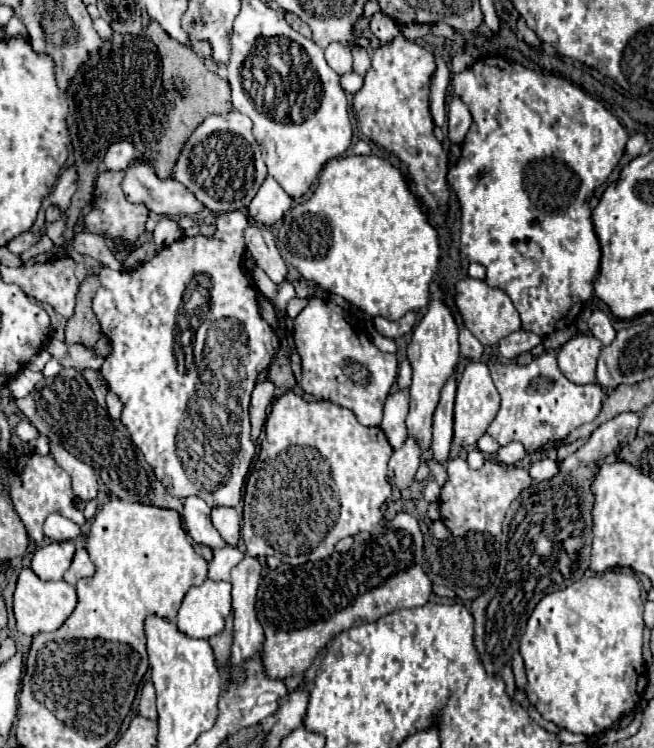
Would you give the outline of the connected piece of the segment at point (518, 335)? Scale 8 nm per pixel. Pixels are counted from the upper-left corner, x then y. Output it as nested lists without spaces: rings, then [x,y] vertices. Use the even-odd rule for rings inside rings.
[[[515,331],[511,335],[507,335],[505,339],[499,341],[497,349],[503,357],[507,359],[515,359],[517,355],[525,353],[525,351],[531,351],[535,345],[541,343],[541,337],[535,335],[535,333],[529,333],[529,331]]]

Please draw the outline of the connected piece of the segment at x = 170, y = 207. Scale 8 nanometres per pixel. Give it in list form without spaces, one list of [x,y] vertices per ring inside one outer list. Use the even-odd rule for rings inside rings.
[[[151,165],[129,167],[123,181],[123,193],[131,203],[145,203],[151,213],[169,217],[197,215],[205,205],[177,179],[159,179]]]

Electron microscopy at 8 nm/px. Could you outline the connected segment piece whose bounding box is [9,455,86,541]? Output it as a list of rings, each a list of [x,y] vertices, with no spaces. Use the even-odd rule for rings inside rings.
[[[31,455],[31,459],[27,461],[23,473],[11,473],[9,477],[9,493],[11,493],[11,501],[15,505],[17,515],[21,517],[29,537],[33,541],[41,541],[43,537],[43,521],[49,513],[61,513],[69,519],[73,519],[77,525],[85,524],[83,513],[73,505],[73,489],[71,489],[71,477],[51,459],[51,455],[39,457],[39,455]]]

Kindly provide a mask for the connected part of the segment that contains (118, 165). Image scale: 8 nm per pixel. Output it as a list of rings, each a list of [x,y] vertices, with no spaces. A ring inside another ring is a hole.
[[[119,141],[119,143],[113,143],[109,145],[105,157],[103,157],[103,163],[107,169],[111,171],[119,171],[119,169],[125,169],[129,165],[131,159],[135,159],[135,149],[131,143],[127,141]]]

